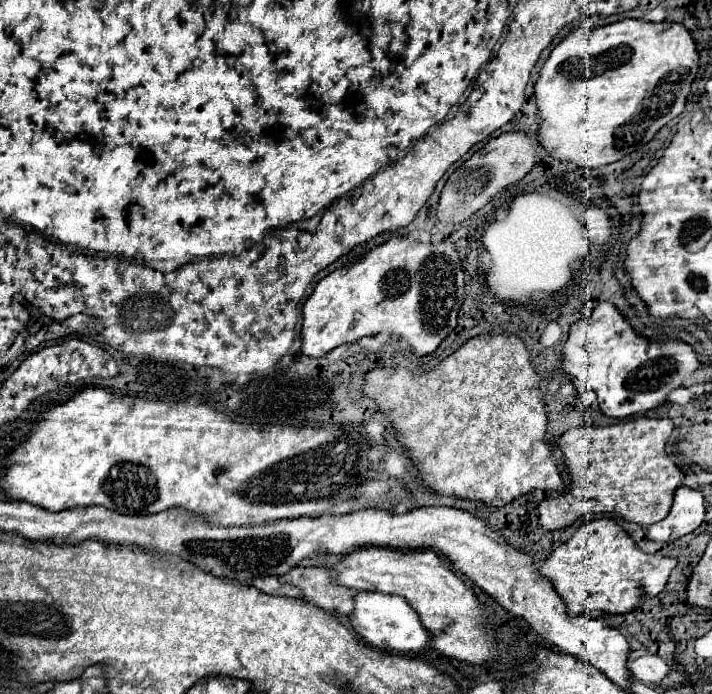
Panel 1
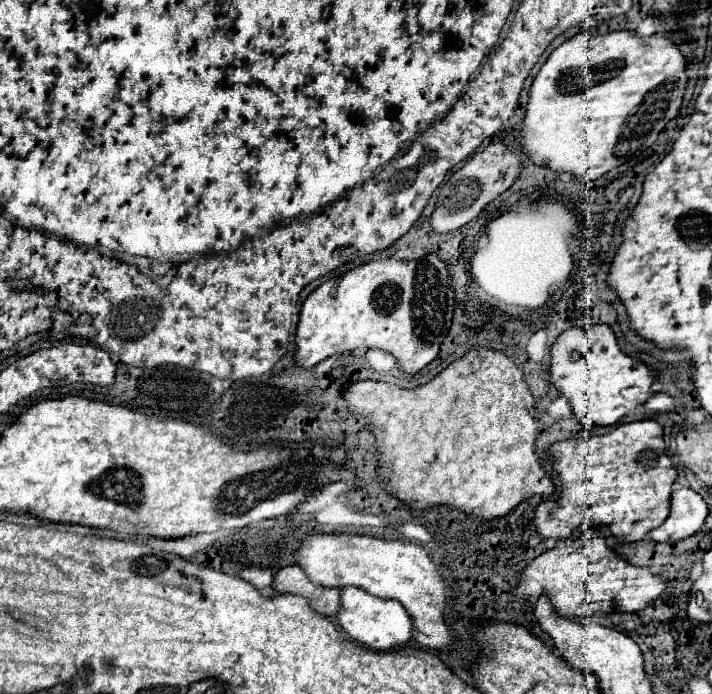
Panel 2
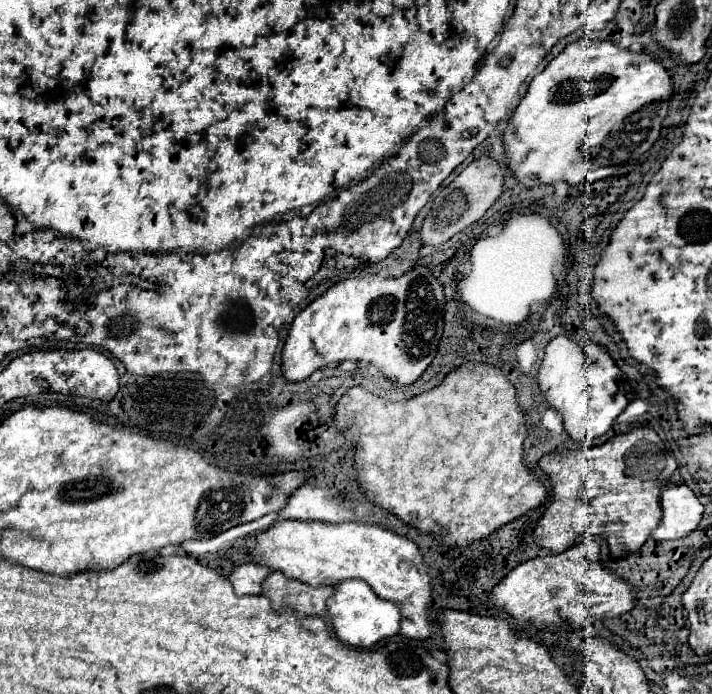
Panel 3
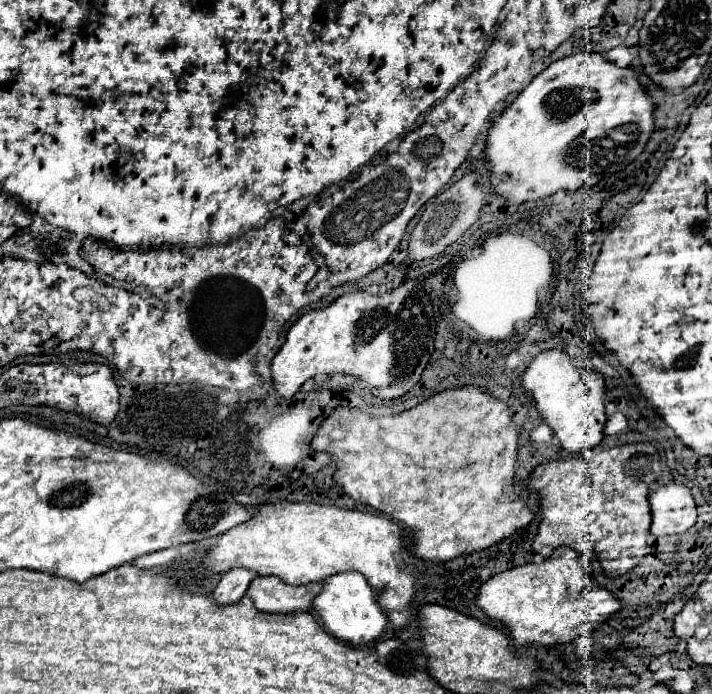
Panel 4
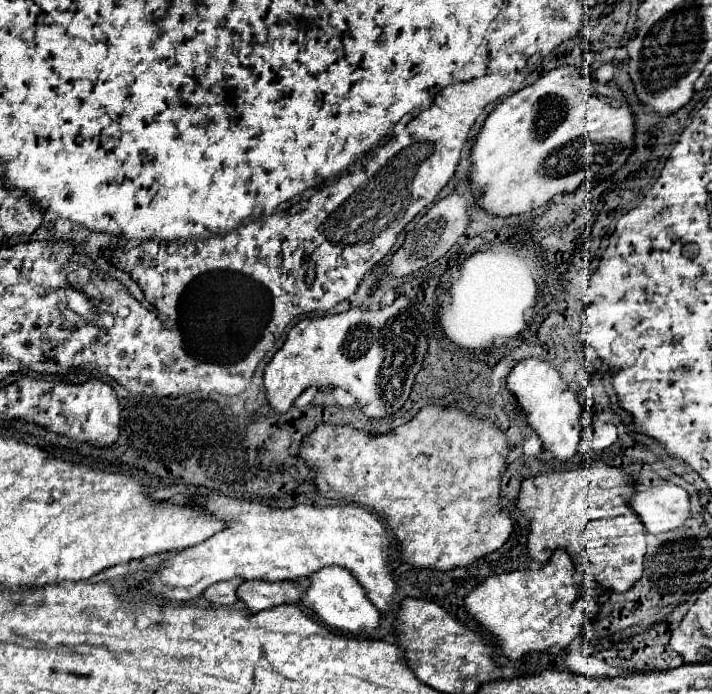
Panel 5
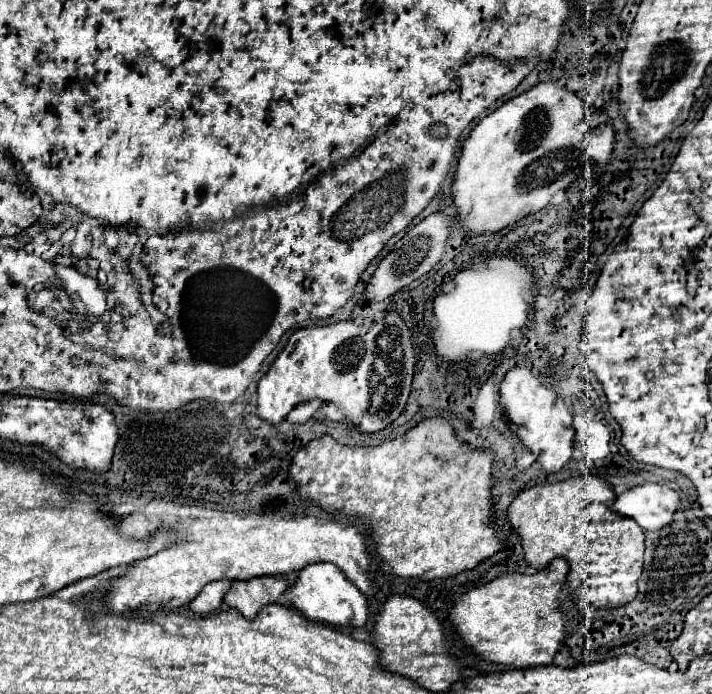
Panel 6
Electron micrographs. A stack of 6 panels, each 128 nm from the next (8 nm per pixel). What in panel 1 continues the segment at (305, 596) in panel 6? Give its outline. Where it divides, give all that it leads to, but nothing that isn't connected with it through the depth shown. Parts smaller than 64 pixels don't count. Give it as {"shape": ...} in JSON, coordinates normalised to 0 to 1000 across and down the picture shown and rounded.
{"shape":[[[500,853],[497,856],[497,879],[492,885],[492,899],[508,922],[539,939],[590,939],[604,934],[604,916],[596,908],[587,885],[565,859],[553,856],[531,856],[531,853]]]}

